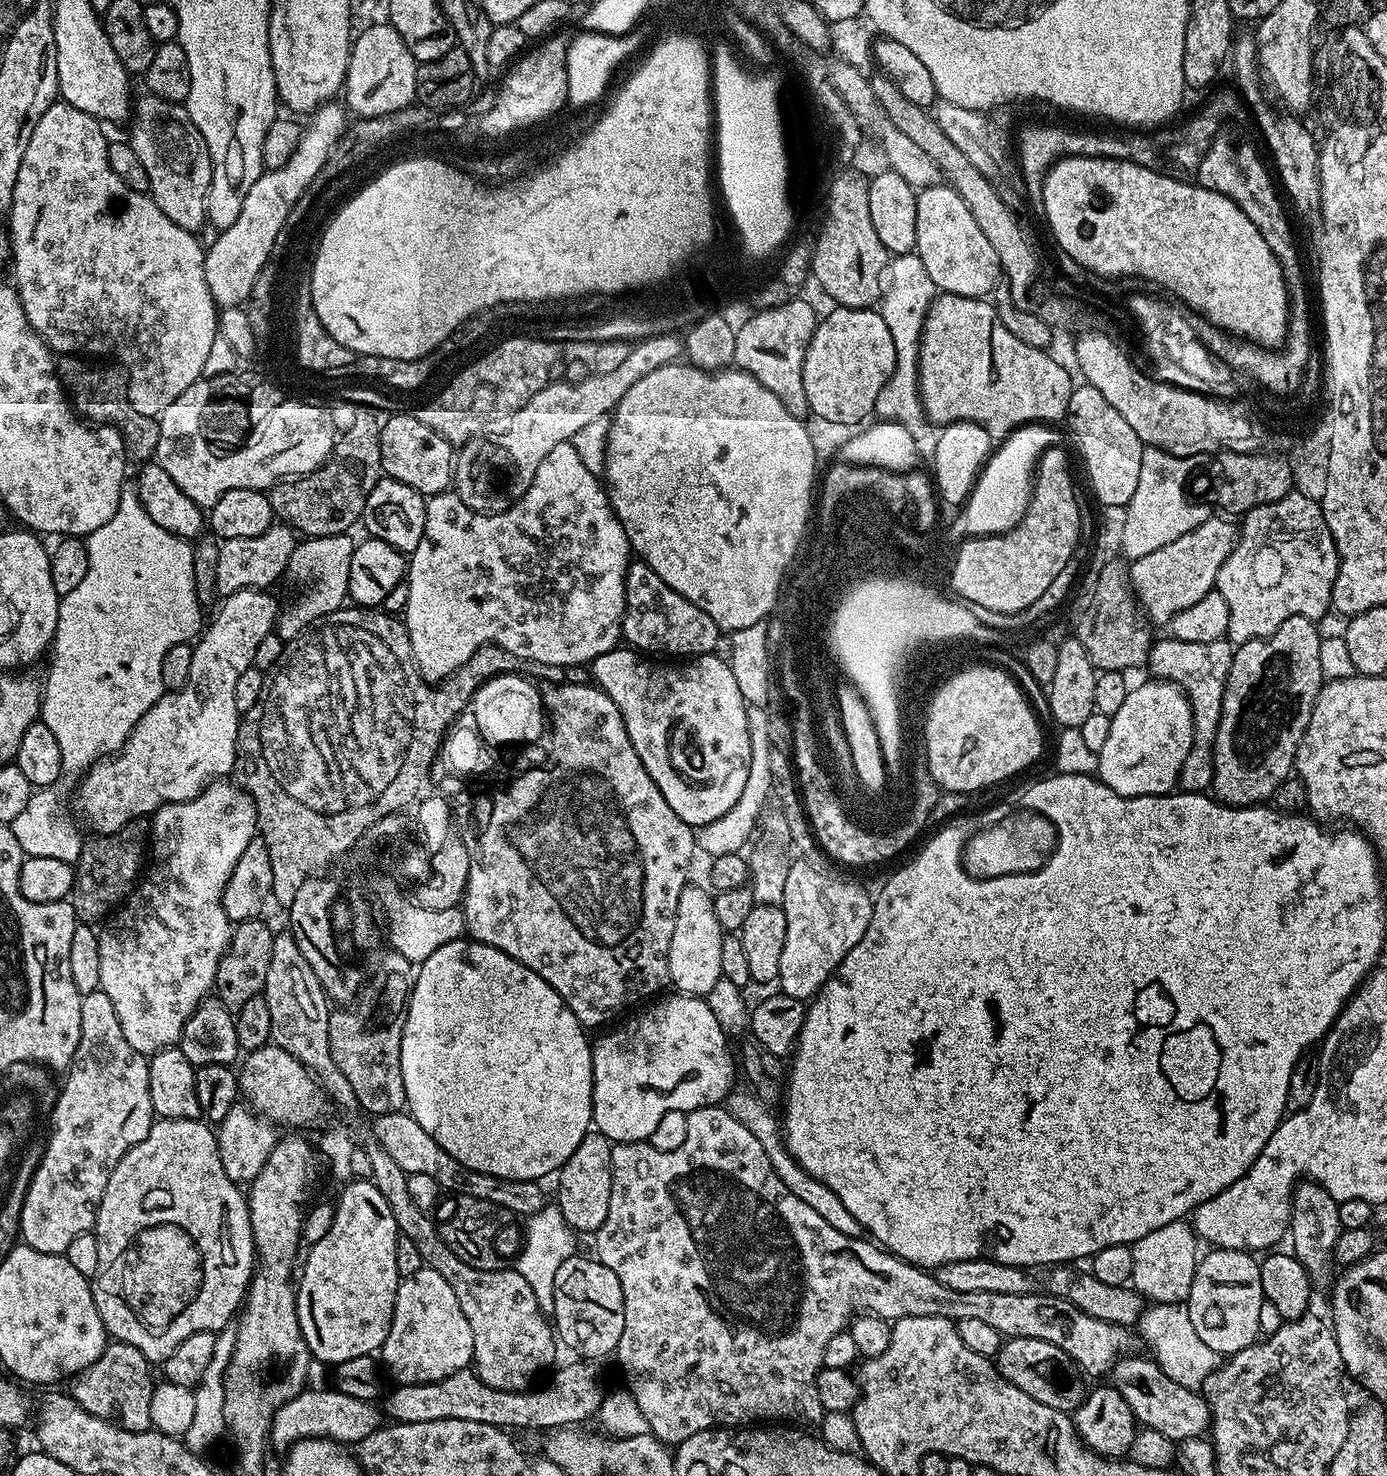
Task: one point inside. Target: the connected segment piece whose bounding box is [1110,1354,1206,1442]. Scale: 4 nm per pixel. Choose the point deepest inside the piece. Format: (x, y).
(1158, 1402)

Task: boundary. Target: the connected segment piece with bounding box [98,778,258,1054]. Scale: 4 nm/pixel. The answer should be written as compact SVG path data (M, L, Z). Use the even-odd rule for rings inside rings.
M224 778L213 779L208 787L203 788L200 795L195 796L193 800L187 800L181 804L164 804L157 812L152 813L150 817L150 863L147 865L146 875L132 889L128 899L116 909L111 919L103 925L105 928L101 927L98 932L100 938L98 954L102 969L99 991L104 992L106 998L110 998L110 1002L114 1002L114 1014L118 1014L118 1022L122 1026L122 1034L126 1042L130 1042L134 1050L145 1054L159 1052L161 1048L171 1048L179 1041L190 1014L194 1014L196 1007L213 991L218 962L228 948L232 937L234 925L226 918L226 910L222 910L222 894L226 890L226 882L234 866L238 866L238 858L242 858L242 850L246 850L251 840L257 839L258 827L255 799L249 794L248 797L242 789L227 784L228 782Z

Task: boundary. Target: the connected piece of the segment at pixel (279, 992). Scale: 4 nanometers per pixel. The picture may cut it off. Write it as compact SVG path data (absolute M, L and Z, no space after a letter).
M286 930L275 933L273 942L274 950L271 951L270 967L266 970L262 993L270 1011L271 1043L286 1050L317 1077L322 1072L337 1070L337 1063L329 1052L329 1001L323 989L313 984L311 967L302 956L292 934Z

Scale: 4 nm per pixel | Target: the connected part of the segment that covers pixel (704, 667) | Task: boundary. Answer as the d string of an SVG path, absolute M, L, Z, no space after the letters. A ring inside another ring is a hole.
M617 646L594 658L590 665L591 679L612 699L614 706L618 706L633 750L642 758L642 766L658 790L662 790L662 798L666 798L670 810L693 829L722 818L722 814L738 802L750 766L749 705L742 698L742 690L738 690L731 664L718 657L709 654L677 663L680 664L677 668L667 668L664 664L651 668L648 664L640 664L639 651Z

